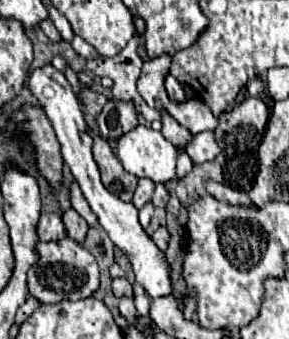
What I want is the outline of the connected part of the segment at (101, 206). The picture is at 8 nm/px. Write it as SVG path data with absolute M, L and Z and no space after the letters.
M46 64L42 68L36 68L28 80L30 92L38 98L38 102L44 106L46 116L52 122L52 128L56 132L56 138L60 142L60 152L64 162L70 166L72 176L80 184L84 198L88 200L92 212L98 216L98 222L108 232L110 240L116 244L116 248L130 260L136 282L152 296L170 296L172 294L172 270L168 266L166 254L152 242L152 238L146 234L146 230L138 222L138 208L134 208L132 202L122 202L118 196L110 194L104 184L100 182L98 166L92 158L92 138L86 134L86 120L82 116L80 104L62 72L58 72L52 64Z

